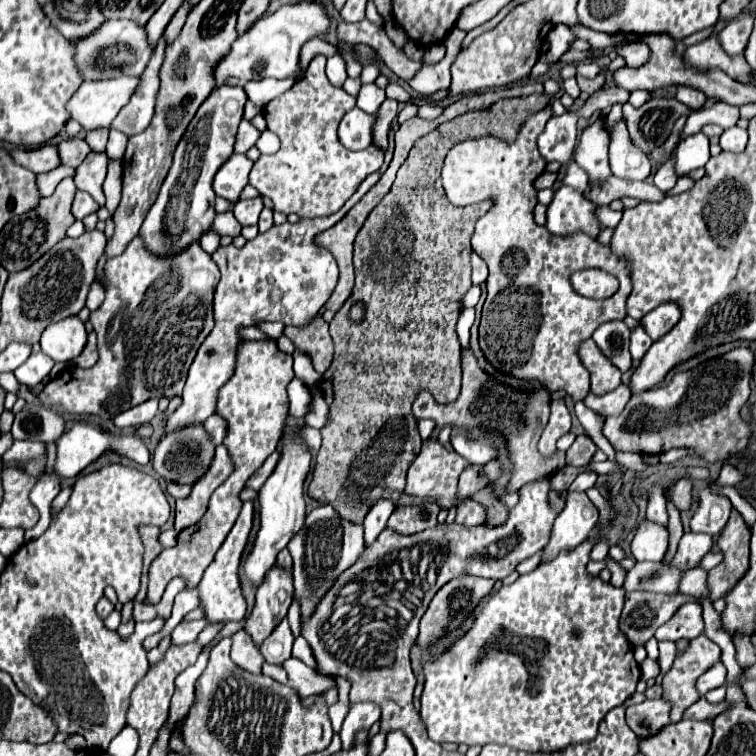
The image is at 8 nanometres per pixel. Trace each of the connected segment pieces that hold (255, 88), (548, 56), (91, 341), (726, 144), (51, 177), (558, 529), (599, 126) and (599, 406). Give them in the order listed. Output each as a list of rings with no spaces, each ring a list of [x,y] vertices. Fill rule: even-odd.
[[[264,78],[264,80],[252,80],[244,84],[244,90],[248,94],[248,98],[258,106],[266,106],[272,98],[284,94],[292,84],[296,82],[296,78],[288,78],[288,80],[274,80],[274,78]]]
[[[557,24],[548,33],[547,40],[550,44],[549,51],[542,54],[540,60],[544,63],[553,64],[568,51],[570,44],[575,40],[575,36],[566,25]]]
[[[90,332],[88,342],[86,342],[82,354],[74,360],[74,364],[80,366],[80,368],[90,368],[94,362],[96,362],[96,334]]]
[[[732,126],[724,130],[720,136],[720,146],[726,152],[744,152],[746,144],[748,144],[748,132],[740,126]]]
[[[58,166],[46,174],[36,174],[36,186],[38,186],[38,192],[42,196],[48,196],[54,192],[54,188],[58,186],[58,182],[66,176],[74,176],[74,170],[68,168],[68,166]]]
[[[568,492],[564,510],[556,516],[548,544],[542,548],[542,564],[554,560],[564,550],[580,546],[598,522],[598,508],[584,492]]]
[[[602,118],[582,130],[578,146],[574,150],[574,162],[590,176],[590,182],[594,184],[600,184],[612,176],[608,146],[610,136],[604,128]]]
[[[620,384],[616,390],[608,392],[604,396],[596,396],[596,394],[590,392],[584,398],[586,406],[600,412],[602,416],[620,416],[620,412],[628,404],[628,400],[630,400],[630,390],[624,384]]]

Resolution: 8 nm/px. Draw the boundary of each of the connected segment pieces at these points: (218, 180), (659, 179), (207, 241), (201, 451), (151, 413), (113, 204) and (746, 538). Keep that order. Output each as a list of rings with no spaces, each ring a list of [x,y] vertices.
[[[234,154],[228,162],[224,162],[214,178],[214,190],[218,192],[218,196],[236,202],[242,188],[248,184],[248,174],[252,166],[254,162],[246,154]]]
[[[674,148],[668,162],[664,162],[664,164],[658,168],[656,176],[654,176],[654,184],[656,184],[662,192],[670,192],[670,190],[676,186],[676,180],[678,180],[676,172],[674,172],[675,151],[676,149]]]
[[[210,230],[210,232],[204,236],[204,240],[200,240],[200,246],[202,246],[208,254],[212,254],[212,252],[217,250],[218,246],[220,246],[220,236]]]
[[[202,424],[188,426],[160,438],[154,452],[154,470],[164,480],[192,484],[204,474],[206,466],[212,462],[212,454],[214,444],[202,430]]]
[[[150,398],[148,402],[142,402],[126,412],[120,412],[112,422],[118,428],[136,428],[150,422],[156,416],[156,412],[158,412],[158,398]]]
[[[110,160],[108,164],[108,176],[104,182],[104,194],[106,194],[106,208],[110,214],[120,204],[120,190],[122,190],[122,162],[120,160]]]
[[[732,510],[732,516],[724,530],[718,536],[718,548],[724,554],[724,560],[708,570],[708,598],[718,600],[728,590],[732,590],[734,580],[740,580],[748,570],[748,546],[750,546],[750,528],[738,510]]]

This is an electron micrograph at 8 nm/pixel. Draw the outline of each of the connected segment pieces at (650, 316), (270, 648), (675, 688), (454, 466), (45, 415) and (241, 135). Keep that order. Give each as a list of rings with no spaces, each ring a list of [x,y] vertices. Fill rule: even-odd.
[[[666,302],[666,304],[660,304],[658,308],[654,308],[652,312],[648,312],[642,318],[642,326],[652,340],[658,340],[664,334],[668,334],[668,330],[672,330],[672,326],[676,326],[680,316],[682,316],[680,306],[674,302]]]
[[[288,620],[280,622],[280,626],[276,626],[276,630],[264,640],[260,652],[264,654],[266,662],[270,664],[282,664],[292,656],[292,642],[294,636],[290,632]]]
[[[706,634],[694,638],[686,648],[686,652],[676,656],[672,668],[662,680],[662,688],[664,688],[662,698],[672,706],[670,710],[672,722],[682,720],[682,712],[692,702],[696,702],[696,698],[700,698],[694,684],[710,666],[720,662],[720,656],[722,650],[710,638],[706,638]]]
[[[424,442],[420,454],[416,456],[416,460],[412,462],[412,466],[408,470],[406,492],[412,494],[412,496],[420,496],[420,498],[434,498],[440,504],[440,508],[450,510],[452,506],[458,506],[460,504],[460,498],[456,496],[456,486],[458,486],[460,472],[468,464],[470,462],[466,458],[462,458],[460,454],[456,454],[452,448],[444,448],[444,446],[436,444],[436,442]],[[418,462],[420,462],[420,466],[418,466]]]
[[[26,404],[16,414],[12,424],[12,436],[16,440],[40,440],[56,442],[64,432],[64,420],[60,414],[46,410],[40,404]]]
[[[244,118],[240,122],[240,130],[236,136],[236,152],[248,152],[258,138],[260,138],[260,130],[250,120]]]

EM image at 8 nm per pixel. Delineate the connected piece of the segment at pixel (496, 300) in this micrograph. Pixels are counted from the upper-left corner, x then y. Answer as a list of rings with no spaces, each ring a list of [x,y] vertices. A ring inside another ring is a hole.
[[[544,108],[532,118],[528,118],[516,142],[512,144],[506,144],[504,140],[494,136],[464,140],[456,144],[444,160],[442,184],[452,204],[460,204],[460,200],[464,198],[468,198],[468,202],[492,200],[492,208],[476,222],[476,230],[472,236],[472,250],[488,264],[490,270],[486,282],[488,298],[484,302],[482,322],[480,322],[480,348],[484,350],[486,358],[500,372],[512,374],[516,378],[538,380],[540,384],[548,386],[550,392],[566,390],[574,398],[574,402],[578,402],[590,392],[590,374],[578,354],[580,344],[592,338],[594,330],[600,324],[610,320],[622,320],[626,316],[626,298],[630,296],[632,284],[628,278],[628,266],[624,266],[624,260],[616,258],[616,254],[612,254],[608,246],[598,244],[594,238],[588,238],[586,234],[574,234],[572,238],[556,238],[554,234],[548,234],[544,226],[538,226],[534,222],[532,210],[536,204],[536,188],[532,182],[536,180],[536,176],[544,172],[546,166],[546,160],[540,156],[536,148],[536,138],[544,130],[550,116],[552,110]],[[586,268],[600,268],[616,276],[620,282],[618,292],[606,300],[592,300],[580,296],[572,288],[570,276]]]

